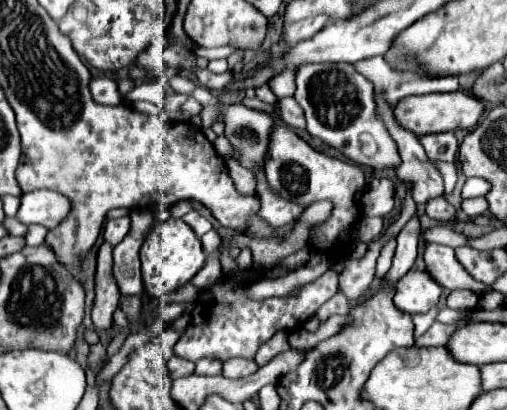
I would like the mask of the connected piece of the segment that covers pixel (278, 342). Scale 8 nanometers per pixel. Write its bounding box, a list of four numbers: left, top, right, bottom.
[256,330,290,365]

